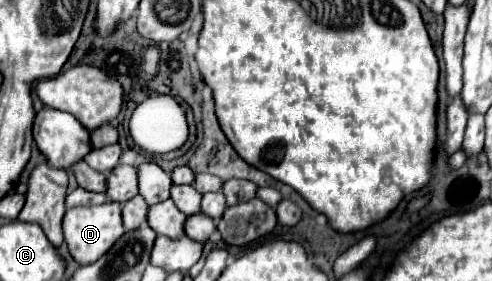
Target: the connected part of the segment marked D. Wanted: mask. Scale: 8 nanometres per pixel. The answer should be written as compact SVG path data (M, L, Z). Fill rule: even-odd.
M104 203L104 205L94 205L94 207L74 207L68 209L62 221L62 229L64 229L64 241L68 245L68 251L72 255L72 259L78 265L90 265L96 259L100 259L124 233L124 225L122 225L122 215L120 215L122 207L118 203Z

